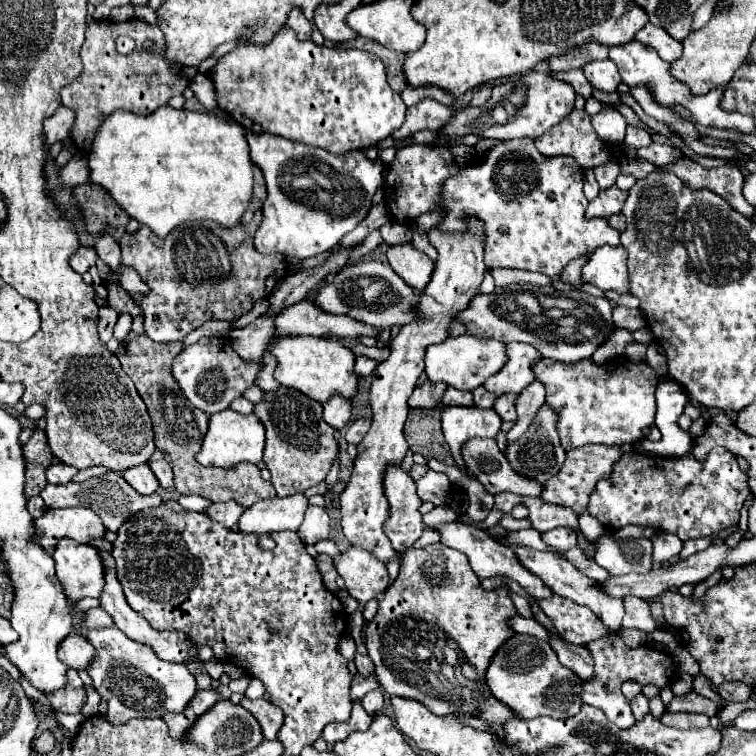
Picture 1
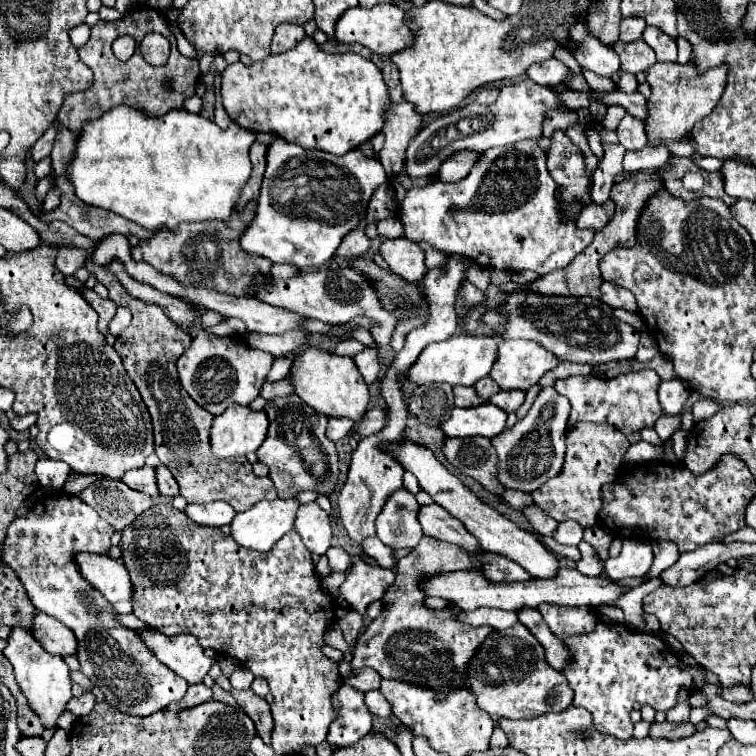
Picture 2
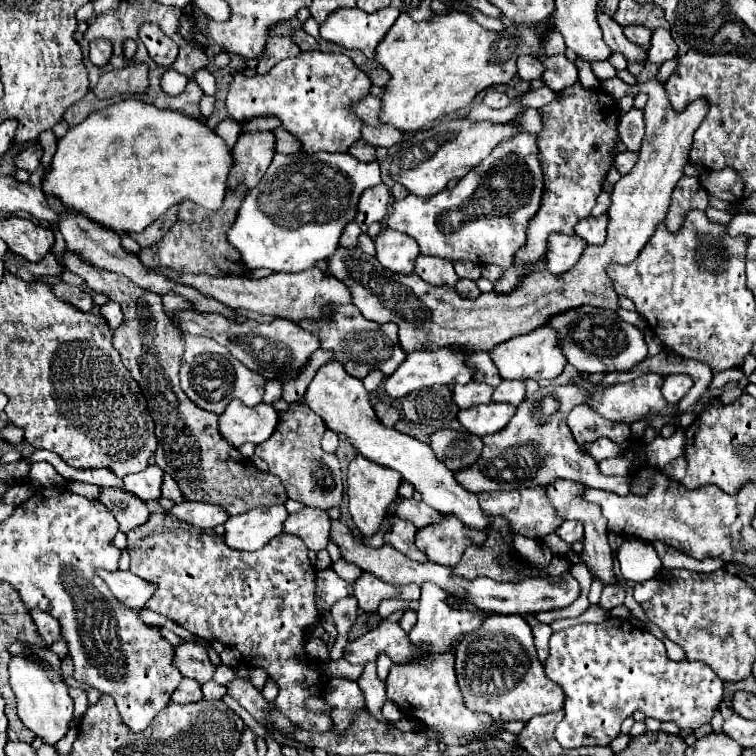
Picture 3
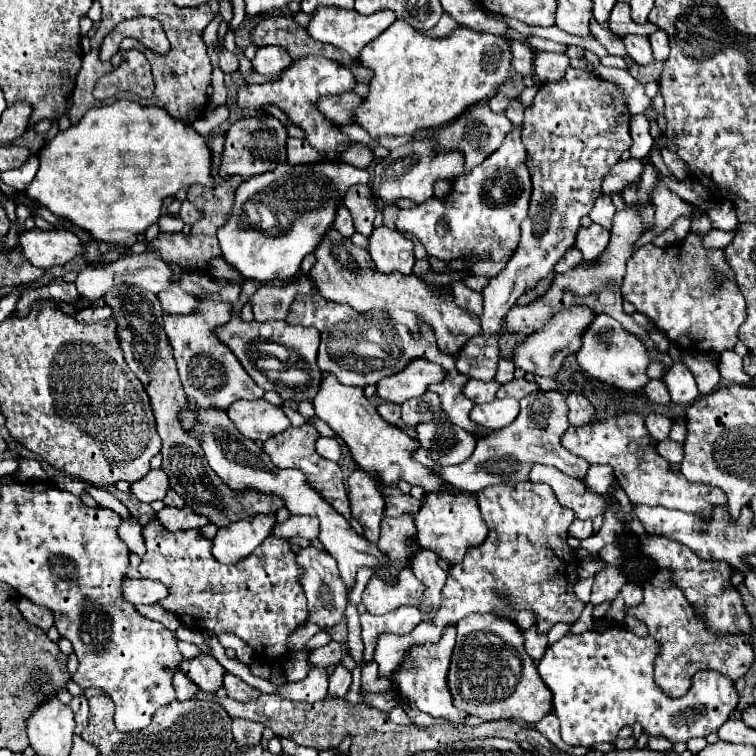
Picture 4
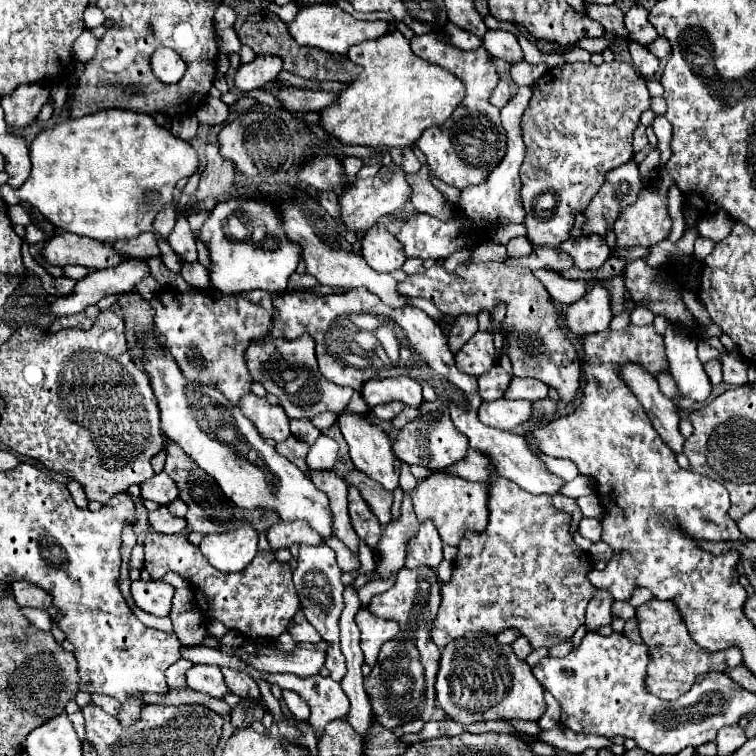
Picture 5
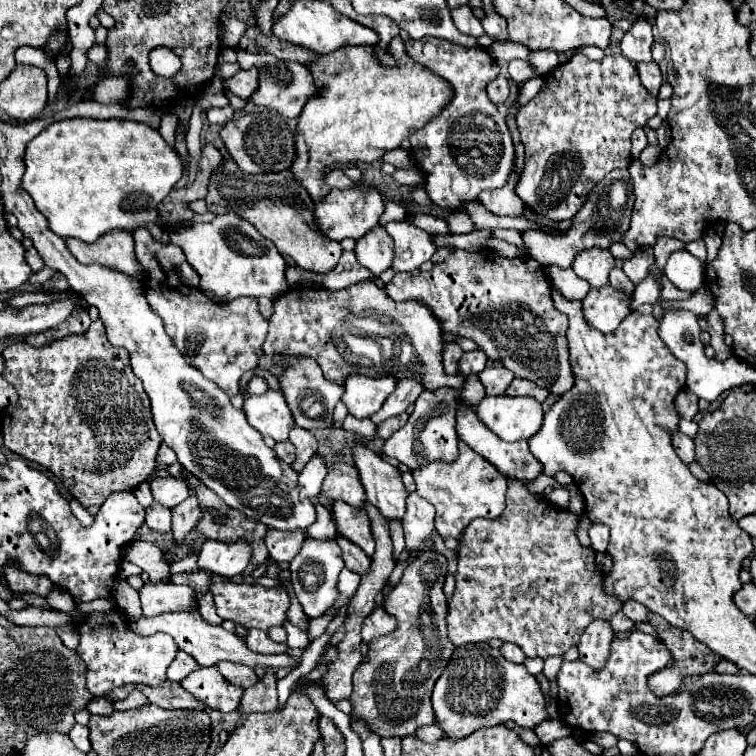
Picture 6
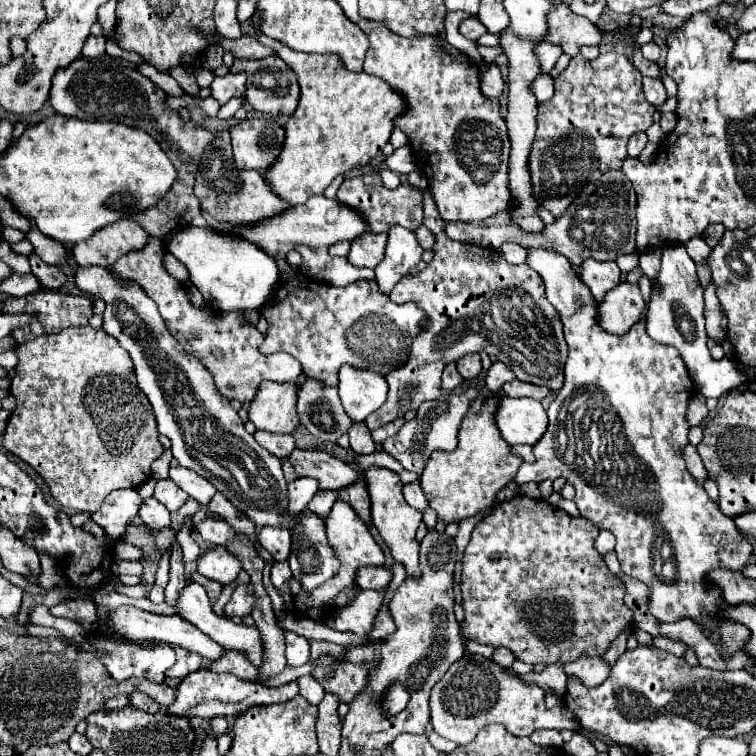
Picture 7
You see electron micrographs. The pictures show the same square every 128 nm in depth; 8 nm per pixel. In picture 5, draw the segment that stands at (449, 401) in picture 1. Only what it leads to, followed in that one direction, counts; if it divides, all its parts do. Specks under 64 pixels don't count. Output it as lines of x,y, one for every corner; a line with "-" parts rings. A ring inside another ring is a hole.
494,366
492,372
486,372
484,376
478,376
478,388
480,388
482,400
502,398
510,380
512,380
512,376
500,366

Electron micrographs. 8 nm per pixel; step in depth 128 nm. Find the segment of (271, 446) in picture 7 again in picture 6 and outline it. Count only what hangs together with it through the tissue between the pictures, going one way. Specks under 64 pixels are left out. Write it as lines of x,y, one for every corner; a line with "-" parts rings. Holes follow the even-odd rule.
286,440
286,442
278,442
276,446
274,446
274,452
278,454
278,458
280,460
284,460
284,462
294,462
294,444
290,442
290,440

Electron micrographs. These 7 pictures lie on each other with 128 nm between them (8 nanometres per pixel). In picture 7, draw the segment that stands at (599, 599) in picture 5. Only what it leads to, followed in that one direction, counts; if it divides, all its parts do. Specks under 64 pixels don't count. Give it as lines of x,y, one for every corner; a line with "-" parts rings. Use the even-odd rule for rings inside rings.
578,658
564,666
566,676
576,676
584,686
596,686
608,678
610,666
602,658

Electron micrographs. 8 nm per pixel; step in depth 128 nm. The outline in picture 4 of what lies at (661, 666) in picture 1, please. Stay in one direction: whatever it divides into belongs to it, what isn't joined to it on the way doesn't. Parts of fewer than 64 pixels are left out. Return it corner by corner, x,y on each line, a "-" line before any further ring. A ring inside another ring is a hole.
620,624
610,626
606,632
590,630
580,636
564,636
550,646
536,668
552,690
562,740
570,746
612,742
620,728
636,722
650,738
662,736
670,744
718,732
738,704
734,682
720,672
700,670
694,674
692,690
684,698
668,698
652,678
656,654
658,646
650,636
638,638

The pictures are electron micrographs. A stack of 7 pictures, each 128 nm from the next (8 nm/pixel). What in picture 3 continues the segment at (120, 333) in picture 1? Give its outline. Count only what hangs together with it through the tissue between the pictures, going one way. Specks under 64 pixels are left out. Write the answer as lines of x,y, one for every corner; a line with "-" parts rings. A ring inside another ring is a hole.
106,302
104,306
100,306
100,316
108,322
108,326
112,330
116,330
122,322
122,310
120,310
120,304
116,302

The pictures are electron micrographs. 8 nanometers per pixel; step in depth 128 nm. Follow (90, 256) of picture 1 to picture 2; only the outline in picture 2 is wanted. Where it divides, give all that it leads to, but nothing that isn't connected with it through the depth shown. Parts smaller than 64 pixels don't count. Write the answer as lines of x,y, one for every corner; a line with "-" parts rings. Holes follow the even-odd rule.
60,248
60,250
56,252
56,262
54,262
54,266
56,266
56,270
62,272
64,276
70,276
70,274
74,274
74,272
84,264
86,256
88,256
88,252
84,252
84,250

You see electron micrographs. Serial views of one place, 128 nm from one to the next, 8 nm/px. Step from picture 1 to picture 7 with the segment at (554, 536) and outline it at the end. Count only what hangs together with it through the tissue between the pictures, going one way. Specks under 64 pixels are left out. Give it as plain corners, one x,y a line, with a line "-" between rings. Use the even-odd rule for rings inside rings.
600,530
600,534
598,534
598,538
596,538
596,550
602,554
602,556
606,556
608,552
612,552
614,550
614,536
608,532
608,530

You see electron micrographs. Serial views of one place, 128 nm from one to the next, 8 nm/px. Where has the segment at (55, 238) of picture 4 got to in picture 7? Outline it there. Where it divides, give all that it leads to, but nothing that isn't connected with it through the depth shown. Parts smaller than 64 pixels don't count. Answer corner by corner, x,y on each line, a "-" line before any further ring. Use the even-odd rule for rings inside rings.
124,218
108,224
108,228
100,228
100,232
94,232
88,240
74,244
72,256
80,266
112,268
120,256
140,250
148,240
150,234
146,234
140,224

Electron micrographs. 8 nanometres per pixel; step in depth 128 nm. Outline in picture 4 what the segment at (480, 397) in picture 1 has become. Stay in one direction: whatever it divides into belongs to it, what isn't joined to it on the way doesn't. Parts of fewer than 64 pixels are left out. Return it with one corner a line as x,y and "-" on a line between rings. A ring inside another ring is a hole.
566,68
566,74
560,82
544,82
534,96
532,104
524,112
524,126
522,126
522,142
528,152
528,170
532,176
532,196
530,196
530,208
526,220
522,220
522,238
518,248
514,250
508,266
490,280
490,284
484,288
484,312
480,322
480,336
474,336
464,344
462,352
456,356
456,370
460,374
466,374
468,378
476,380
492,380
496,374
498,364
498,340
496,332
504,328
504,316
508,314
508,308
514,306
514,302
524,296
524,292
534,290
538,280
544,278
556,262
564,256
568,248
572,248
576,232
580,228
580,220
592,210
596,198
600,196
600,184
602,178
608,174
608,170
622,158
622,154
630,148
630,110
628,102
624,100
622,90
598,76
594,76
588,70
582,68

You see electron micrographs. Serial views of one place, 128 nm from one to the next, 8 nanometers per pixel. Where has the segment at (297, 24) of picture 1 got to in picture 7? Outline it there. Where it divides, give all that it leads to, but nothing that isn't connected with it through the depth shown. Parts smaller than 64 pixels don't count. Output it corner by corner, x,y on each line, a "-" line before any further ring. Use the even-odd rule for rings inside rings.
226,74
226,76
214,76
210,84
210,96
218,100
220,104
226,104
230,98
244,96
246,88
246,76
244,74

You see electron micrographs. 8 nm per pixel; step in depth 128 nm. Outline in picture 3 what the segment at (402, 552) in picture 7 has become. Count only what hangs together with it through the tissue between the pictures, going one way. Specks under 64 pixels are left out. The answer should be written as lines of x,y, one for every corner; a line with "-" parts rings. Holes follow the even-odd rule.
326,362
316,372
304,396
304,404
312,408
320,418
324,418
328,430
344,434
358,454
364,454
368,460
400,472
402,480
410,482
422,494
422,500
434,510
442,514
456,514
460,520
464,520
464,524
478,530
486,530
490,526
490,518
486,518
480,510
478,496
468,492
466,488
460,488
454,472
440,464
440,460
436,460
428,444
380,424
362,380
346,374
340,362

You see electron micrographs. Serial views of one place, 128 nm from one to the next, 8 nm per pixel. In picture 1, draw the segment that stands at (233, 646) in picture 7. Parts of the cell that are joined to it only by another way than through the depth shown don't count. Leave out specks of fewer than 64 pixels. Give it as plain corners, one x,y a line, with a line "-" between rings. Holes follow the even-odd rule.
62,538
52,558
56,562
56,576
62,582
68,598
100,598
104,588
104,562
94,546

